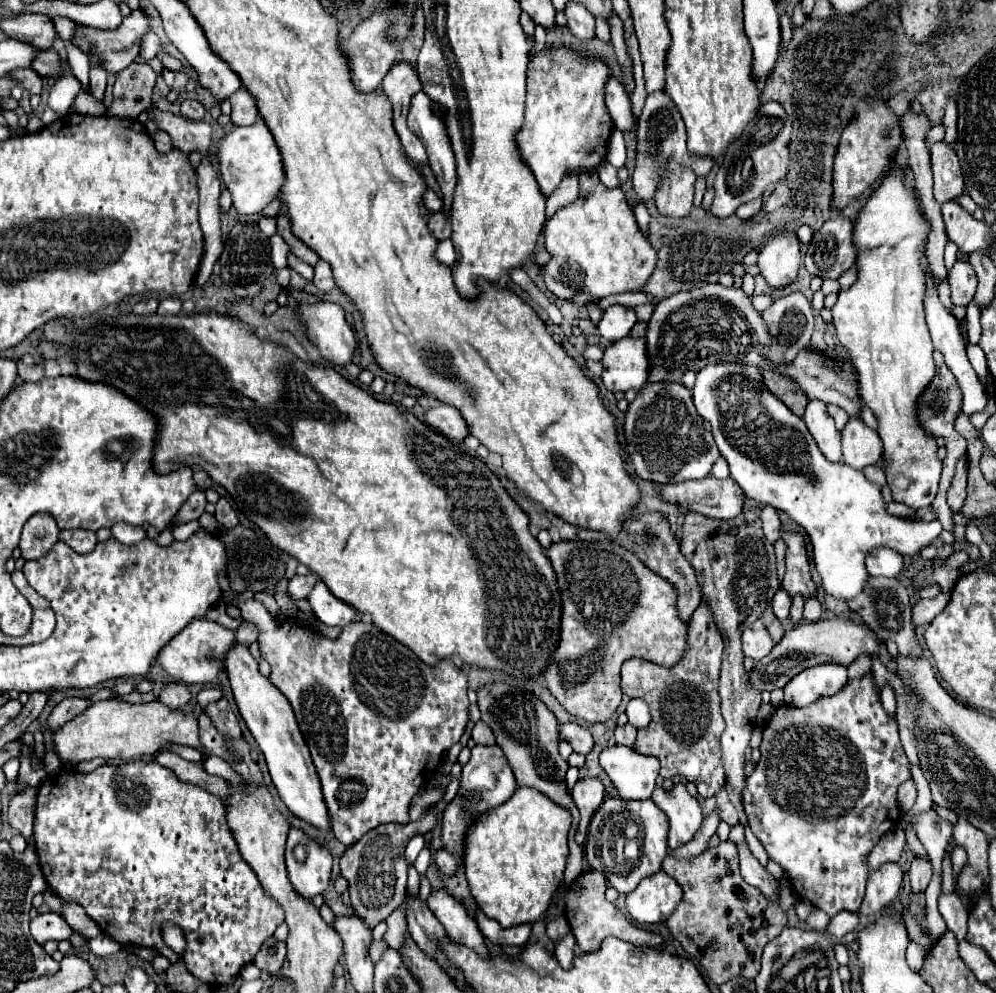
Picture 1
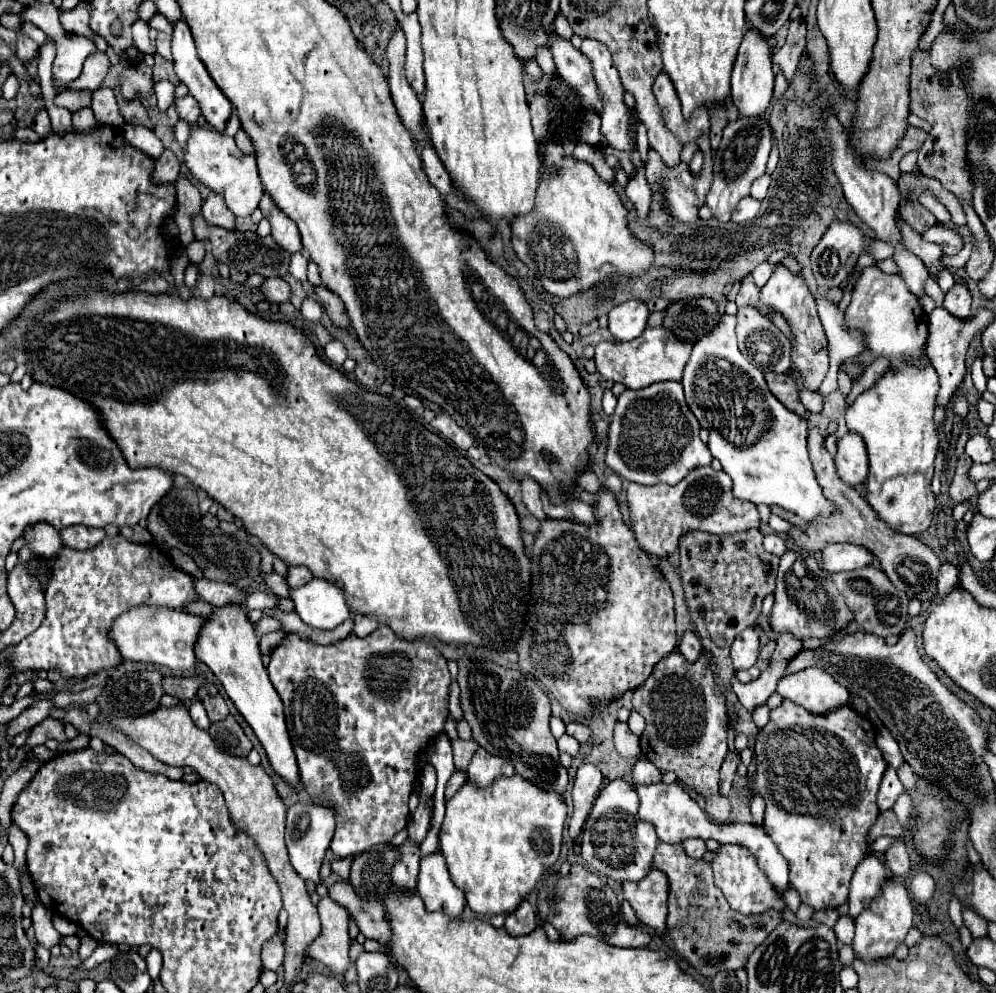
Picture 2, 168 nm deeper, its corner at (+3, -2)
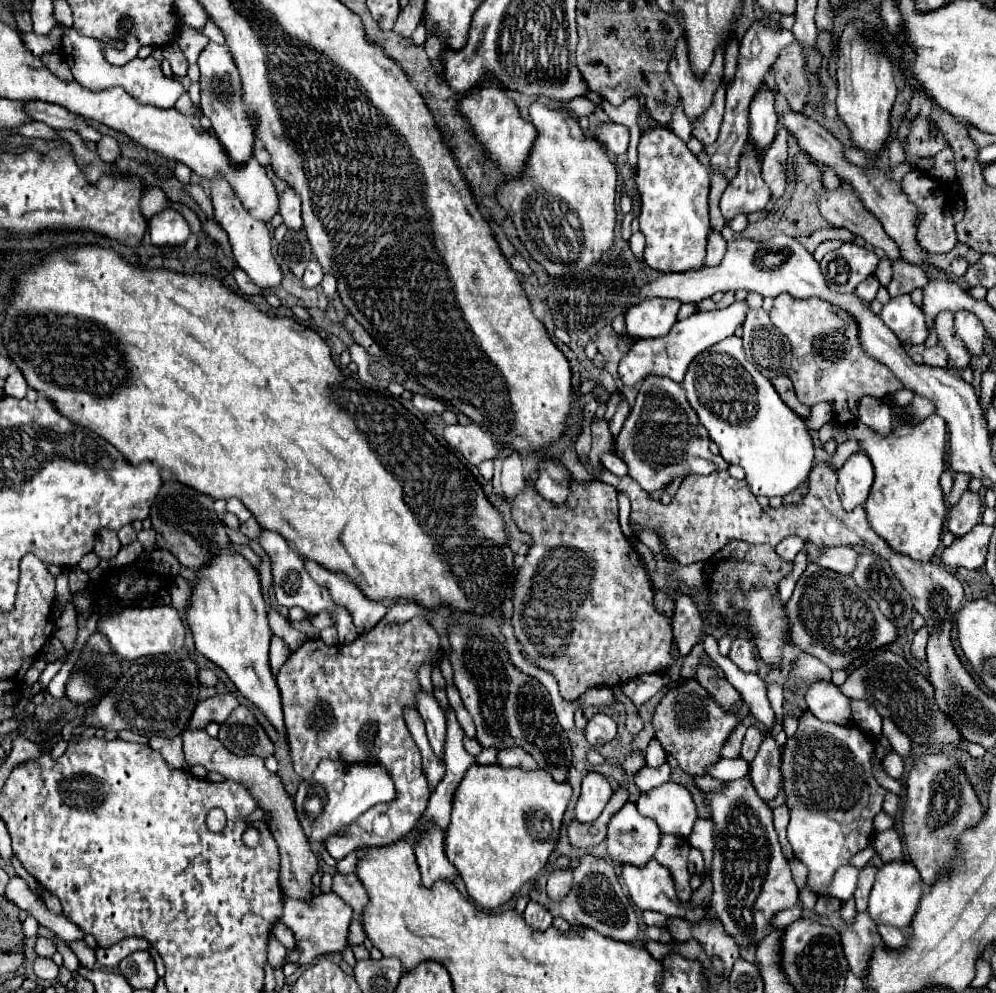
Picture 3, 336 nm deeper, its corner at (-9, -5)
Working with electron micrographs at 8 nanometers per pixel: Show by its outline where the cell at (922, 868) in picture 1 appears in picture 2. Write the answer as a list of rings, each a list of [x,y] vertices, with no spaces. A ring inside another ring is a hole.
[[[896,840],[886,852],[884,852],[884,864],[886,868],[894,874],[894,876],[904,876],[906,872],[910,872],[912,864],[910,864],[910,856],[906,852],[904,842]]]

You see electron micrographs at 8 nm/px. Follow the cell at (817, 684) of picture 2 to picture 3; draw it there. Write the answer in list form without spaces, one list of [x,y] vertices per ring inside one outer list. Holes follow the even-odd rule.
[[[816,679],[806,691],[806,705],[820,721],[832,721],[838,725],[852,723],[852,699],[842,693],[842,689],[824,679]]]

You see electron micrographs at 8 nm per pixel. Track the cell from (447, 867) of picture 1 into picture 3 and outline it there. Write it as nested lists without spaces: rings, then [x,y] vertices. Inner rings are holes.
[[[528,901],[526,911],[523,912],[522,917],[524,917],[526,925],[532,927],[532,929],[536,929],[536,931],[546,931],[552,925],[550,911],[544,905],[536,903],[536,901]]]

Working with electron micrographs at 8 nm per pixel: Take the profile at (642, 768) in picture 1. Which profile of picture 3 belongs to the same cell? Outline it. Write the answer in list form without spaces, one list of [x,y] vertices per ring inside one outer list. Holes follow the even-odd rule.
[[[652,739],[648,743],[645,760],[650,767],[660,767],[666,761],[666,753],[664,753],[664,749],[660,747],[660,743],[656,739]]]

